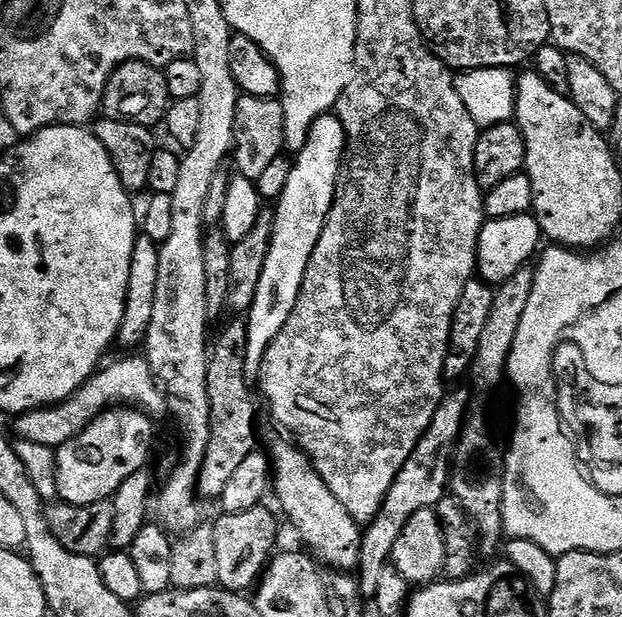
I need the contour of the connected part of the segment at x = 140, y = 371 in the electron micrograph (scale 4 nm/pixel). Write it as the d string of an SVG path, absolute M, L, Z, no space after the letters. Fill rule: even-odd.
M129 354L126 360L117 360L114 364L106 363L104 367L93 373L88 382L77 391L72 392L66 400L57 404L46 404L32 408L30 412L22 412L16 417L17 440L35 442L35 446L47 446L56 449L59 444L71 442L94 418L114 406L128 406L145 413L150 418L157 418L167 408L167 398L161 391L157 379L149 369L144 355ZM61 412L61 437L57 440L57 415Z

